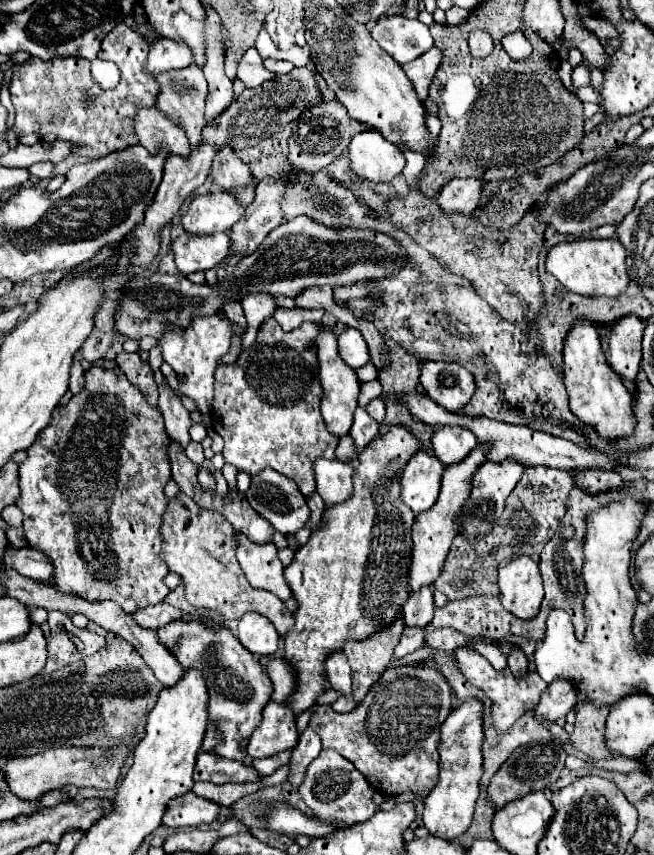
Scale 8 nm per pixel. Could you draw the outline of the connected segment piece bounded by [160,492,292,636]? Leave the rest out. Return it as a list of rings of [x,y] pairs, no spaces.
[[[178,492],[166,506],[160,540],[162,558],[168,570],[182,578],[186,600],[194,608],[214,610],[226,620],[240,620],[246,612],[256,612],[274,622],[280,636],[286,636],[292,628],[292,612],[286,610],[284,602],[268,590],[252,588],[244,578],[244,572],[236,562],[236,530],[224,516],[198,506],[192,498]]]

